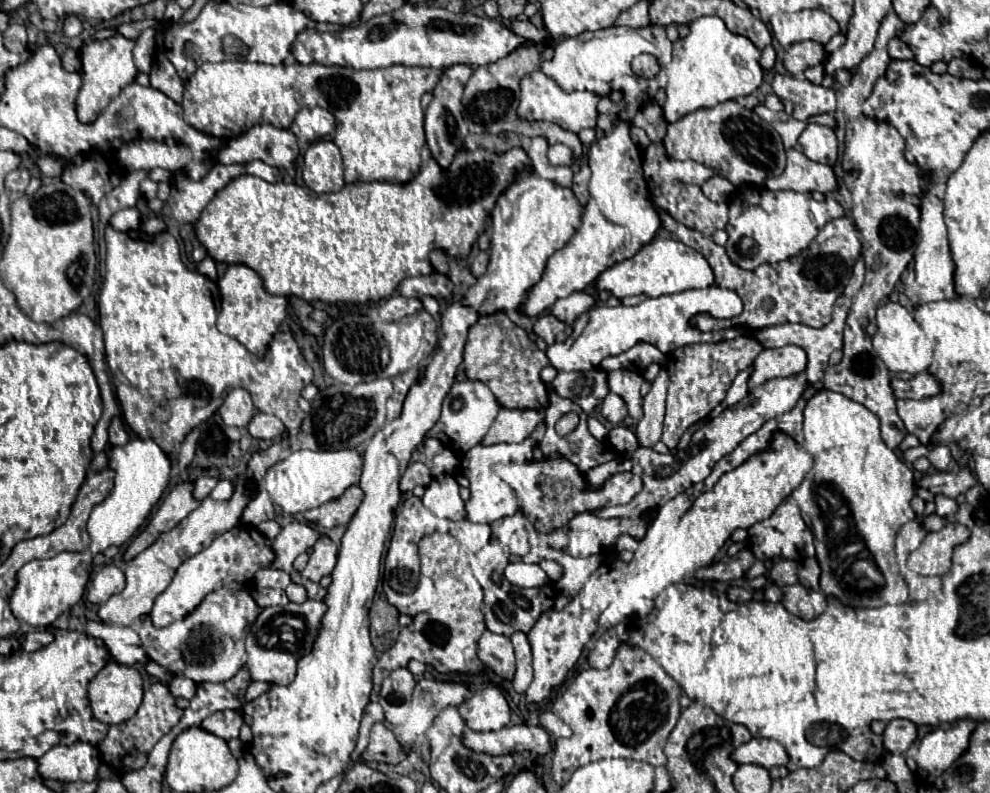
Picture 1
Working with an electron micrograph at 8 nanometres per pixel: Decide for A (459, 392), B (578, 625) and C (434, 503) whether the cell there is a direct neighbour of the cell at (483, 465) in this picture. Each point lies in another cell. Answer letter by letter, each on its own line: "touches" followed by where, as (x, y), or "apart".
A: touches (471, 448)
B: apart
C: touches (464, 508)

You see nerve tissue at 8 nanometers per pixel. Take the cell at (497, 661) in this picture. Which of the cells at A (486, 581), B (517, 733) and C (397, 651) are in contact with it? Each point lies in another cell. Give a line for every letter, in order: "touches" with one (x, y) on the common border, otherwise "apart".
A: touches (497, 632)
B: apart
C: touches (478, 655)

